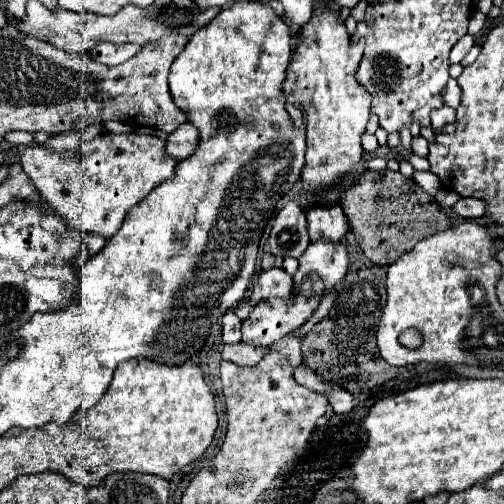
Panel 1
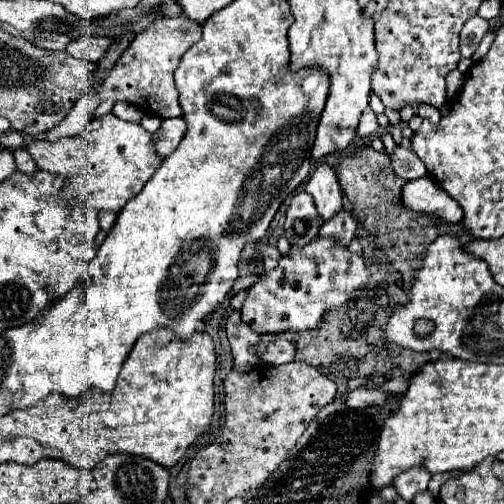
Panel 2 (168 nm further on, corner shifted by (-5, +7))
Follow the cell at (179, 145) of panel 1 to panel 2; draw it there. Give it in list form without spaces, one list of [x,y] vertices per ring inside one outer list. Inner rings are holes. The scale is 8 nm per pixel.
[[[182,117],[178,119],[162,119],[160,129],[152,135],[154,137],[154,147],[156,153],[164,159],[168,157],[180,143],[180,139],[186,133],[186,121]]]

